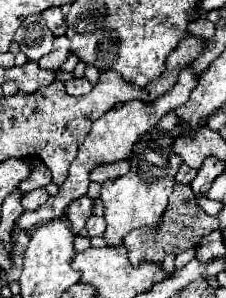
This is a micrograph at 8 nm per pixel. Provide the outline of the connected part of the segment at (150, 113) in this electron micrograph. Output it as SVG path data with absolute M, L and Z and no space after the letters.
M185 66L185 68L179 72L177 84L175 84L169 92L165 92L163 96L159 96L157 100L153 100L153 102L131 100L131 102L121 104L119 108L111 108L111 110L105 112L99 120L95 120L93 126L91 126L91 130L89 130L89 134L87 134L87 138L85 138L83 144L79 146L77 158L75 158L75 162L73 162L71 168L69 168L69 176L67 176L63 188L61 188L55 196L51 196L43 206L39 206L37 210L23 212L23 214L19 216L19 220L17 220L17 226L23 228L23 230L31 230L31 228L35 228L35 226L39 226L39 224L45 224L45 222L51 222L51 220L55 220L55 218L61 218L61 216L65 214L67 206L69 206L73 200L77 200L77 198L81 198L81 196L87 194L91 168L95 168L95 164L101 164L101 162L115 162L115 160L129 158L131 148L133 148L133 144L137 142L137 138L143 136L147 130L155 128L155 124L157 124L167 112L171 112L171 110L179 108L181 104L185 104L187 98L189 98L189 94L191 94L191 90L197 86L197 80L199 80L199 76L193 72L193 68L191 68L191 66Z

